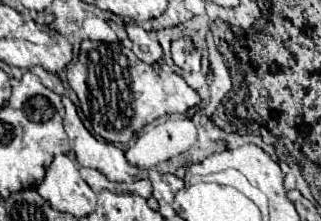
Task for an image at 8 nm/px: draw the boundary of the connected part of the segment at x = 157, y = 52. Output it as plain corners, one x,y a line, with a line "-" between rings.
133,21
125,23
125,31
129,35
129,39
133,41
133,53
145,61
145,63
159,63
163,57
163,49
159,45
159,41
147,33
143,27
139,27

